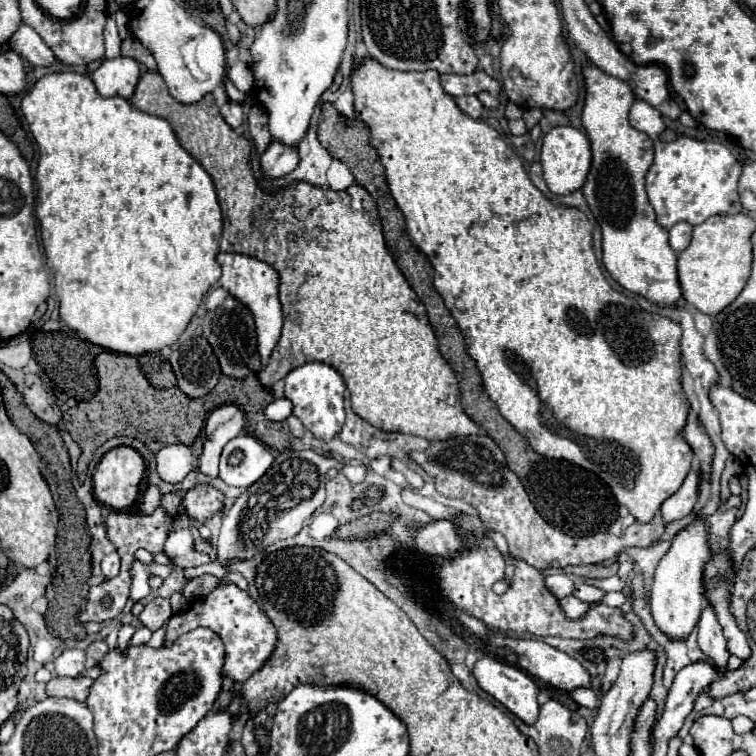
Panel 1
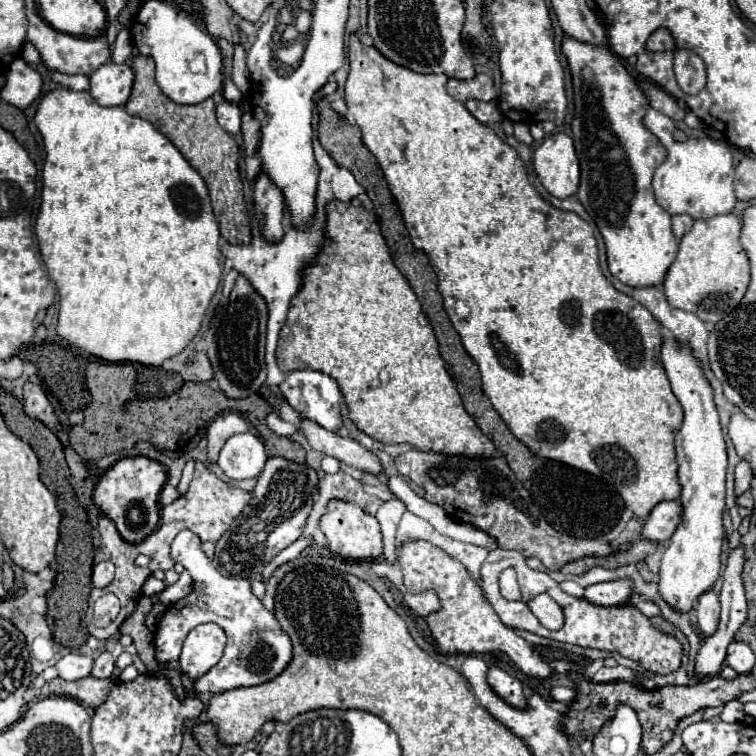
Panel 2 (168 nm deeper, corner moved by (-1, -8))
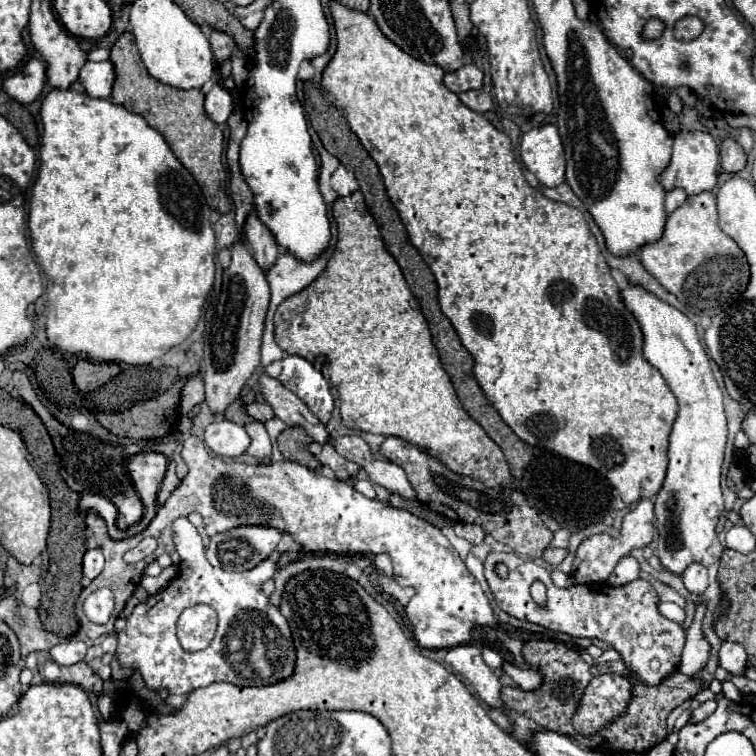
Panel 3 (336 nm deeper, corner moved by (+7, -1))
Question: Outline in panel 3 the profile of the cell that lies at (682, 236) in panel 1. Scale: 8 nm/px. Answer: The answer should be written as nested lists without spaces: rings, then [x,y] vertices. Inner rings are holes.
[[[679,189],[669,191],[665,195],[665,211],[667,211],[667,215],[671,215],[671,211],[675,211],[677,207],[681,207],[685,203],[685,199],[687,199],[687,195],[683,195],[683,191],[679,191]]]

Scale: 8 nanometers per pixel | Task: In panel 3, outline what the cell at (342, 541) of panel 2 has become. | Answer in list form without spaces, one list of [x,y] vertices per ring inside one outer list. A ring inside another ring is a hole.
[[[189,435],[183,441],[181,457],[189,465],[187,477],[181,485],[169,495],[169,499],[159,507],[155,519],[145,531],[131,539],[115,541],[107,533],[107,525],[101,515],[87,513],[85,523],[93,529],[95,541],[105,555],[103,573],[91,581],[89,587],[77,599],[75,613],[79,617],[81,629],[89,639],[113,633],[113,623],[119,617],[125,601],[137,589],[143,569],[157,559],[161,553],[173,551],[171,541],[171,523],[177,517],[187,517],[189,513],[199,513],[207,535],[217,535],[231,527],[243,523],[263,523],[269,527],[279,527],[281,531],[293,535],[307,551],[327,551],[327,553],[389,553],[393,559],[393,577],[401,587],[413,587],[415,597],[407,603],[405,613],[413,625],[415,641],[425,649],[445,649],[471,641],[471,631],[475,627],[497,627],[497,617],[491,609],[489,599],[483,589],[469,573],[467,565],[459,553],[451,547],[449,539],[431,523],[415,517],[405,509],[395,509],[383,505],[377,499],[369,499],[349,487],[343,481],[329,479],[319,475],[313,469],[307,469],[293,461],[281,463],[263,463],[263,465],[245,465],[239,461],[223,461],[207,453],[205,443],[197,435]],[[155,537],[159,547],[153,555],[139,563],[125,563],[123,553],[135,547],[141,539]],[[109,587],[115,595],[115,611],[105,625],[89,623],[83,617],[81,605],[91,591]]]

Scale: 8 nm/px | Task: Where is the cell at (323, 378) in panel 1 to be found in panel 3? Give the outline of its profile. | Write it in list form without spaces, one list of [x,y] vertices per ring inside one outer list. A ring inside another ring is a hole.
[[[287,355],[265,367],[265,373],[281,381],[319,417],[321,423],[331,419],[333,395],[330,382],[309,361],[297,355]]]

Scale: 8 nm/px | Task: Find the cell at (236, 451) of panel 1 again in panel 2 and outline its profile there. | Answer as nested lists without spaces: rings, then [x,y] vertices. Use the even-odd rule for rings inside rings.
[[[233,434],[221,448],[217,464],[231,480],[255,478],[267,462],[263,442],[253,434]]]

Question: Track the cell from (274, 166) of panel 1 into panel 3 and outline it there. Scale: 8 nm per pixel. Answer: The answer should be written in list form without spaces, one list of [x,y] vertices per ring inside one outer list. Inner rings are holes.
[[[255,209],[247,217],[247,221],[243,225],[243,233],[245,233],[249,247],[253,249],[253,257],[259,263],[259,267],[263,271],[267,267],[271,267],[271,263],[275,263],[275,259],[279,255],[279,245],[277,245],[277,239],[273,237],[273,233],[259,219]]]

